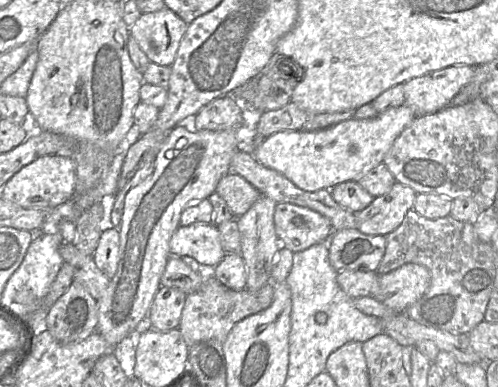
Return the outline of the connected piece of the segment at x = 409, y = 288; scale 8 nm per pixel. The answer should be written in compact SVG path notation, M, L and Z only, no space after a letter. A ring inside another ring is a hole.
M405 264L389 273L379 275L377 300L394 313L403 313L427 291L430 271L423 265Z

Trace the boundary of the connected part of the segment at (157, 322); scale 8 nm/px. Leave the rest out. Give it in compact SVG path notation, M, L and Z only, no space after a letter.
M160 286L149 308L152 327L158 331L178 328L186 294L178 288Z

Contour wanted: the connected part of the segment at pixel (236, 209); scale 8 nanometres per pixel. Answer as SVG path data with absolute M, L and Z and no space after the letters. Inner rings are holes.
M232 171L220 179L216 193L225 200L235 217L246 213L261 196L252 184Z

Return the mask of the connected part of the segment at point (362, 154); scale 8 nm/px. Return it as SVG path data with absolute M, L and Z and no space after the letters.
M406 104L390 108L370 119L349 119L331 127L312 131L284 130L264 138L252 150L254 158L265 167L276 170L305 191L332 189L335 185L358 181L359 178L384 161L396 138L416 118L415 113Z

